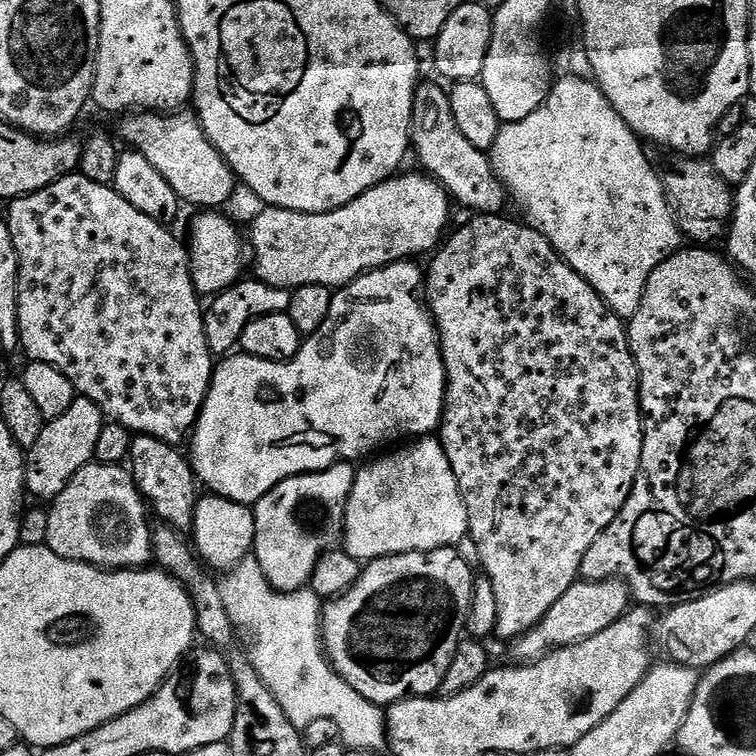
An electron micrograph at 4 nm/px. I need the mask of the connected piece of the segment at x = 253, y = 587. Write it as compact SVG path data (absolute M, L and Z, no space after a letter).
M249 554L239 560L235 566L227 569L219 577L222 603L226 605L226 614L230 622L246 639L246 651L256 667L257 674L266 682L270 694L282 706L286 718L298 729L306 729L310 722L319 719L330 719L338 726L339 739L345 749L357 748L360 752L380 752L388 748L388 722L386 712L379 704L371 704L346 678L342 678L332 668L324 651L322 635L322 597L311 587L299 588L296 592L277 592L274 586L262 574L262 566L258 566L255 555Z

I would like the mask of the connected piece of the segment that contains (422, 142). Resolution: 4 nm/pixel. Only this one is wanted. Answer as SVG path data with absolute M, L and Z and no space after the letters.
M421 83L416 89L414 110L412 111L412 131L410 148L420 159L419 167L427 175L436 179L444 187L453 201L456 200L472 214L496 214L506 204L504 183L492 169L489 153L478 150L458 130L458 122L454 122L454 110L450 110L450 98L445 89L436 84Z

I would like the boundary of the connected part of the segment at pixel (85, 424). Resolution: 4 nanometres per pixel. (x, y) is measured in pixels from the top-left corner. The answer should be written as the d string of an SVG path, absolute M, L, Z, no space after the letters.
M83 398L76 399L70 406L70 410L66 410L66 414L47 421L42 434L38 438L38 442L34 442L34 446L27 449L26 452L24 483L26 485L27 495L29 497L31 495L37 496L40 499L37 501L40 502L51 502L56 499L58 494L62 494L62 490L66 490L70 478L74 478L74 474L78 474L78 470L82 470L88 464L95 461L94 445L98 443L98 434L102 434L105 423L106 417L100 411L100 408L94 402Z

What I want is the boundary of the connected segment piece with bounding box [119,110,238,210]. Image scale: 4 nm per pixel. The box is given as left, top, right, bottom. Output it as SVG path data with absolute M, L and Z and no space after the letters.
M177 110L167 114L137 111L135 114L125 115L121 120L124 121L120 124L119 139L124 139L128 143L125 145L131 151L140 152L142 158L147 158L154 170L158 170L158 174L162 174L162 178L166 178L166 182L174 186L174 194L178 194L178 198L185 205L197 204L197 209L200 210L220 210L235 194L236 188L238 189L236 173L222 158L220 151L206 138L200 119L191 111Z

